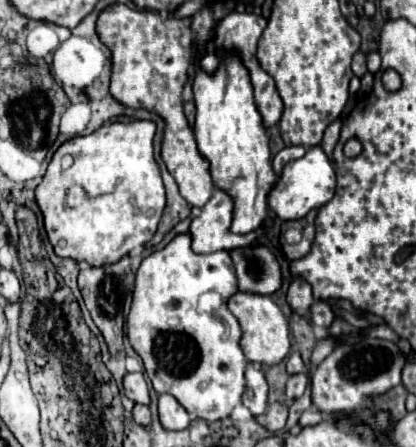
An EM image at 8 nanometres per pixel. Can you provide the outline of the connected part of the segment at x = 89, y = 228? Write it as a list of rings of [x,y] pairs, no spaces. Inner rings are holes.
[[[130,120],[130,122],[108,122],[88,136],[76,136],[64,142],[48,170],[36,188],[36,202],[44,216],[44,226],[54,252],[62,258],[86,260],[92,266],[104,266],[118,262],[132,248],[142,246],[156,234],[158,222],[166,206],[166,190],[160,168],[154,158],[154,132],[152,120]]]

